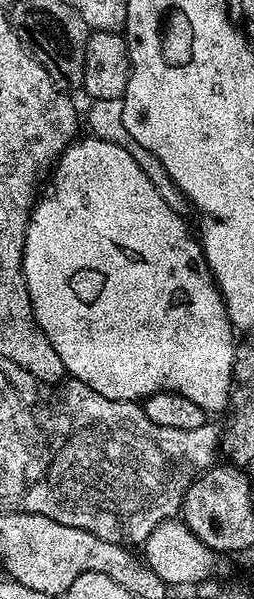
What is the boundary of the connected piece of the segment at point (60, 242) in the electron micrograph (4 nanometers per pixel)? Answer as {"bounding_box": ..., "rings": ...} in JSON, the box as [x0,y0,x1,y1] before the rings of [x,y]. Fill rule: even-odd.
{"bounding_box":[23,136,237,415],"rings":[[[83,136],[72,141],[55,162],[50,170],[51,178],[44,189],[42,186],[35,204],[31,207],[31,218],[27,220],[23,244],[23,274],[35,312],[35,321],[49,339],[49,343],[53,343],[53,351],[61,355],[64,370],[82,385],[93,387],[93,391],[105,395],[105,399],[142,402],[155,393],[176,393],[185,395],[185,399],[193,399],[193,403],[197,403],[197,407],[201,407],[208,414],[214,415],[222,409],[224,412],[231,400],[231,383],[237,368],[237,333],[227,317],[223,296],[211,275],[211,268],[207,266],[198,236],[192,230],[191,233],[187,230],[187,225],[183,222],[184,214],[169,207],[169,203],[161,199],[157,187],[149,183],[149,175],[145,175],[145,171],[137,167],[137,159],[133,159],[133,155],[125,151],[125,147],[117,147],[117,143],[109,143],[100,137]]]}

